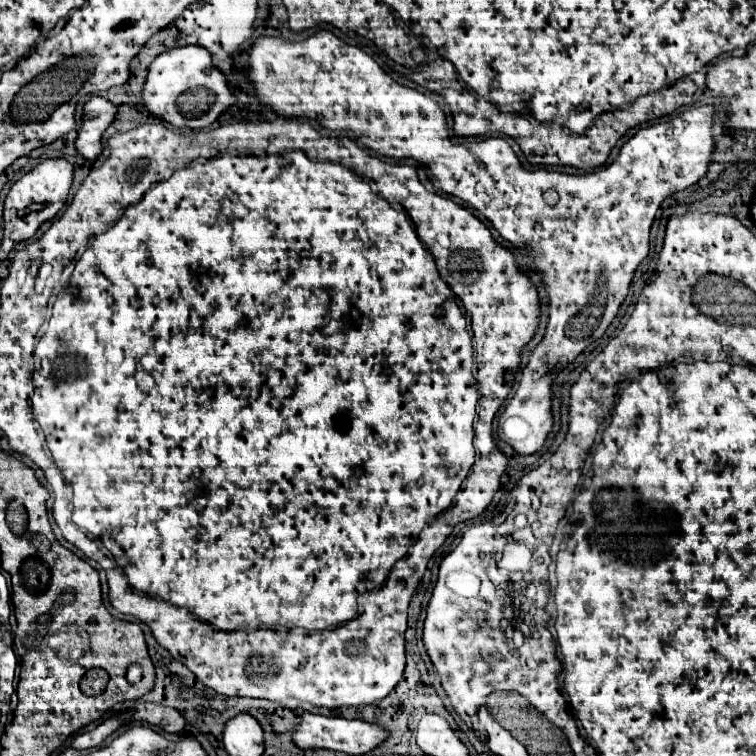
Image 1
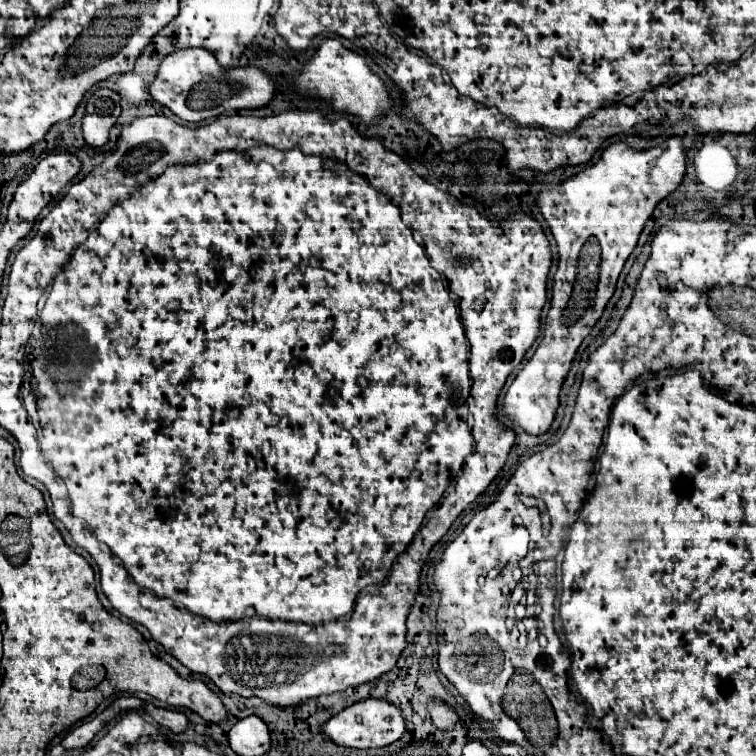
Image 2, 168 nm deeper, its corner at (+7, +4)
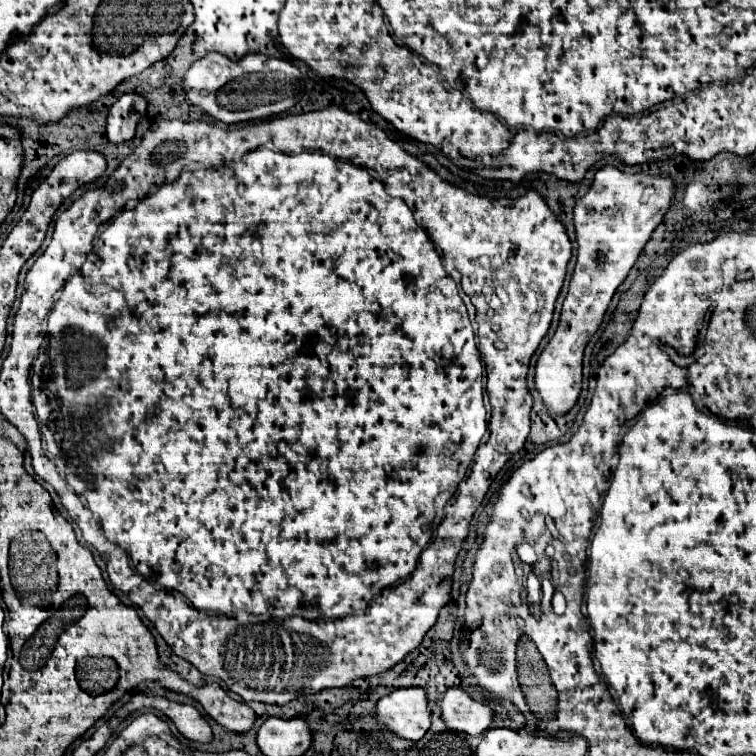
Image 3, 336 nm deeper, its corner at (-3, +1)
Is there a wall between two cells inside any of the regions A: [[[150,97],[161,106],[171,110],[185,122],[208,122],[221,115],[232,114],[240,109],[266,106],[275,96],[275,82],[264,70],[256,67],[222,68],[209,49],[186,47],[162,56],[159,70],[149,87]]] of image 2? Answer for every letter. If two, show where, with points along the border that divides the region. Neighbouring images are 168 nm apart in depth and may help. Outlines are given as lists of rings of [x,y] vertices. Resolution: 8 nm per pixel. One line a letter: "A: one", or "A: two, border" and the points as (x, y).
A: one

